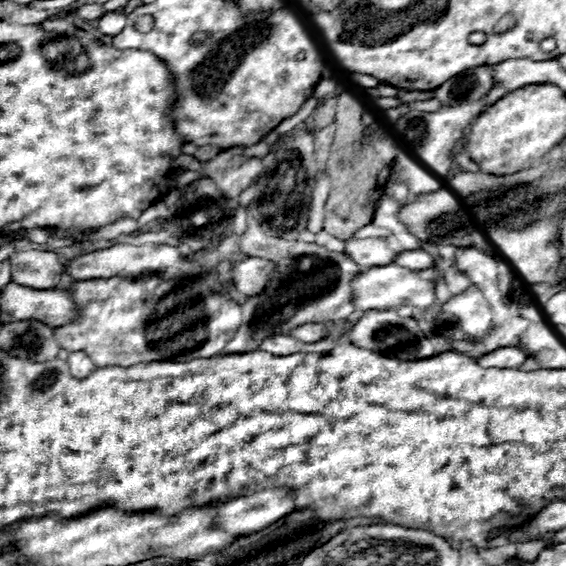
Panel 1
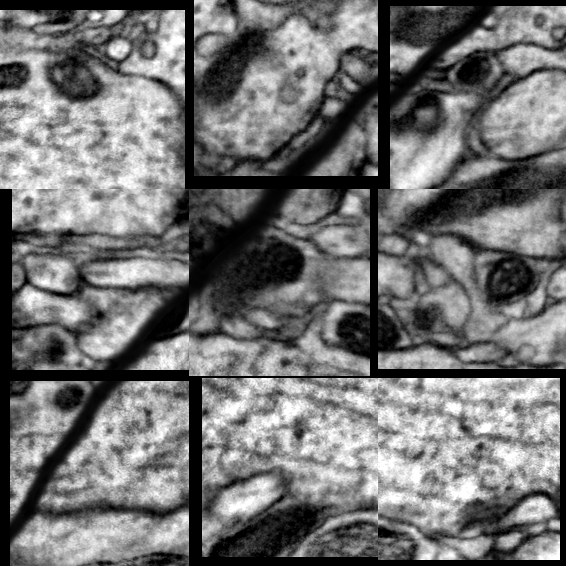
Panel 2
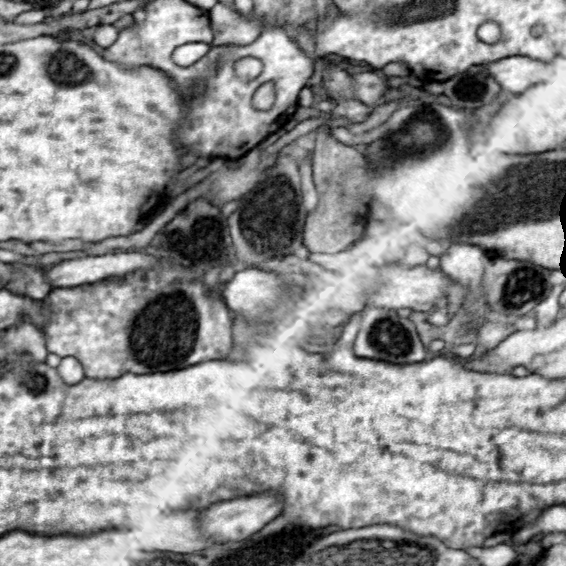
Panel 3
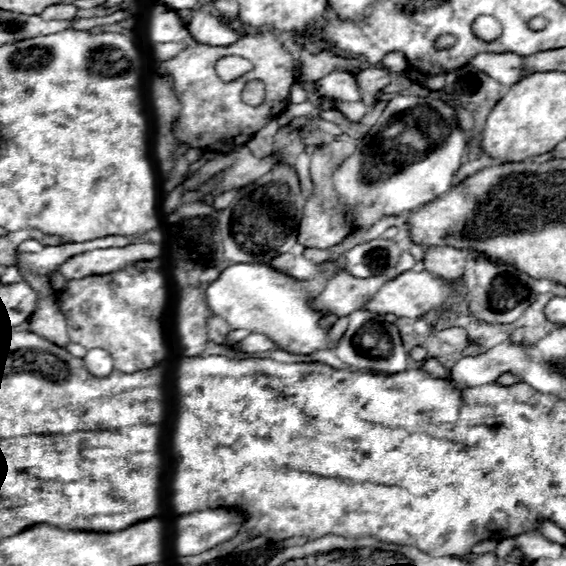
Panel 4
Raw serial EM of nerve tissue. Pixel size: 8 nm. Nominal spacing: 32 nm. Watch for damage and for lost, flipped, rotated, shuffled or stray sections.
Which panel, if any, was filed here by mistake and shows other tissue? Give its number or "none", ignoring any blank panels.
none

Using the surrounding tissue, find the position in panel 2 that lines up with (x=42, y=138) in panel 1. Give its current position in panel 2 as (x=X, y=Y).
(x=44, y=159)

